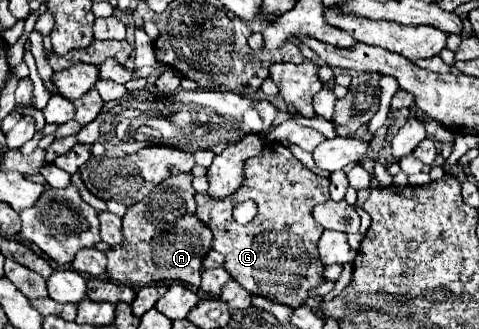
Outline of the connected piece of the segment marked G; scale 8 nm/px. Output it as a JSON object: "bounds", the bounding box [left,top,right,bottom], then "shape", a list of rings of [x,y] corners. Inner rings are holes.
{"bounds":[196,150,330,308],"shape":[[[262,150],[258,156],[246,160],[244,176],[246,176],[244,186],[232,198],[212,200],[212,198],[208,198],[208,194],[196,194],[198,218],[212,230],[212,236],[214,236],[212,248],[224,256],[224,268],[230,272],[230,276],[240,286],[244,286],[250,294],[260,294],[274,302],[296,308],[296,306],[304,304],[304,300],[308,298],[308,292],[312,288],[322,284],[324,266],[318,260],[316,244],[318,244],[318,238],[322,236],[324,228],[320,228],[320,224],[316,224],[316,220],[312,216],[312,208],[316,204],[330,200],[330,192],[328,192],[330,182],[328,182],[328,178],[322,178],[322,176],[314,174],[312,170],[304,168],[290,150]],[[248,198],[260,200],[260,208],[258,208],[256,218],[248,226],[242,226],[242,224],[236,224],[236,220],[232,218],[232,208],[236,206],[236,202],[244,202]]]}

